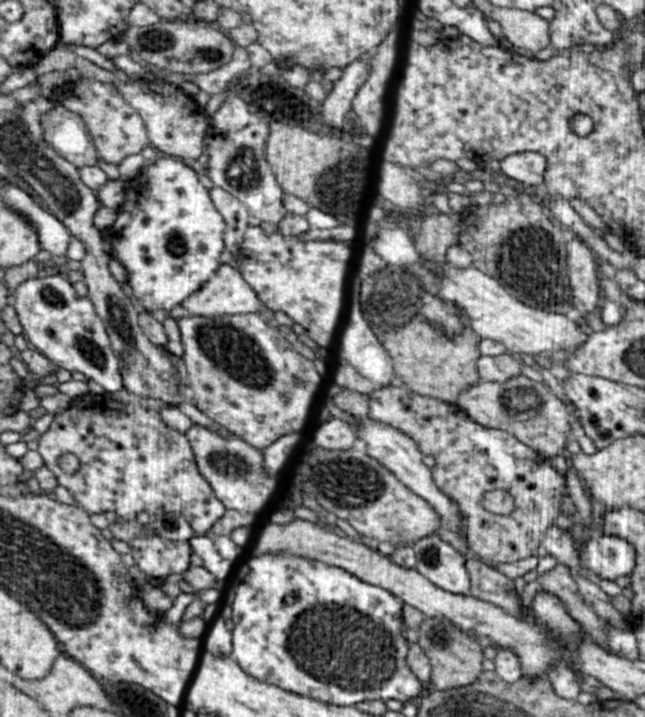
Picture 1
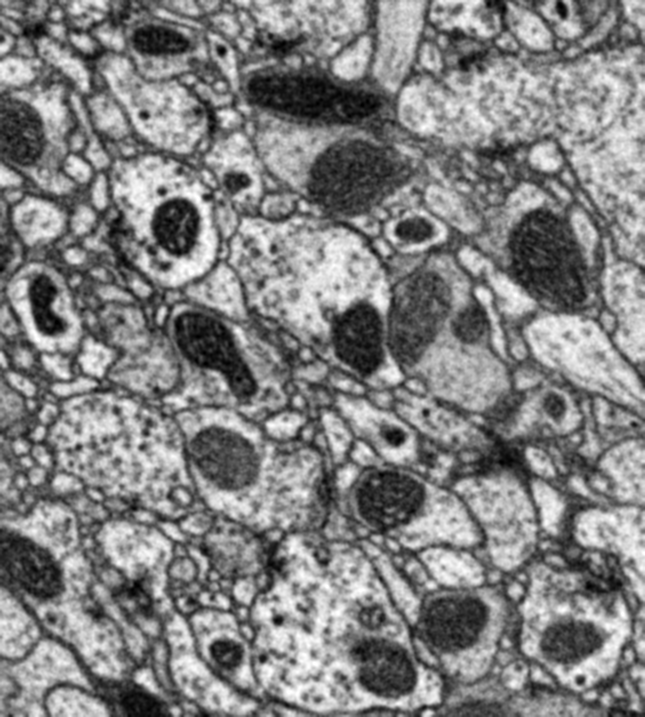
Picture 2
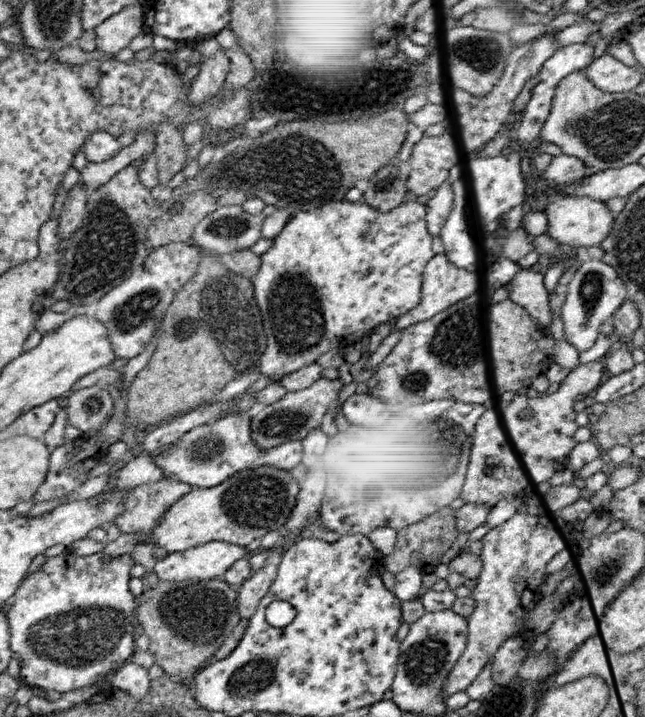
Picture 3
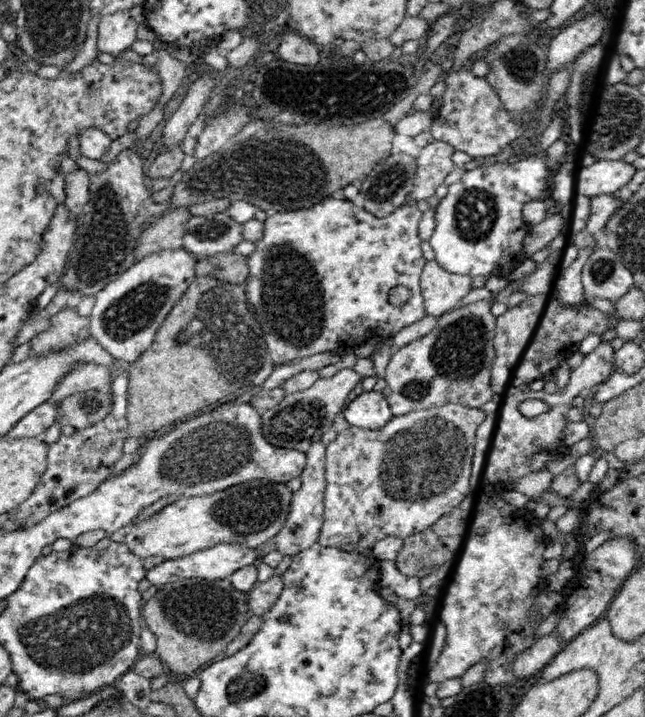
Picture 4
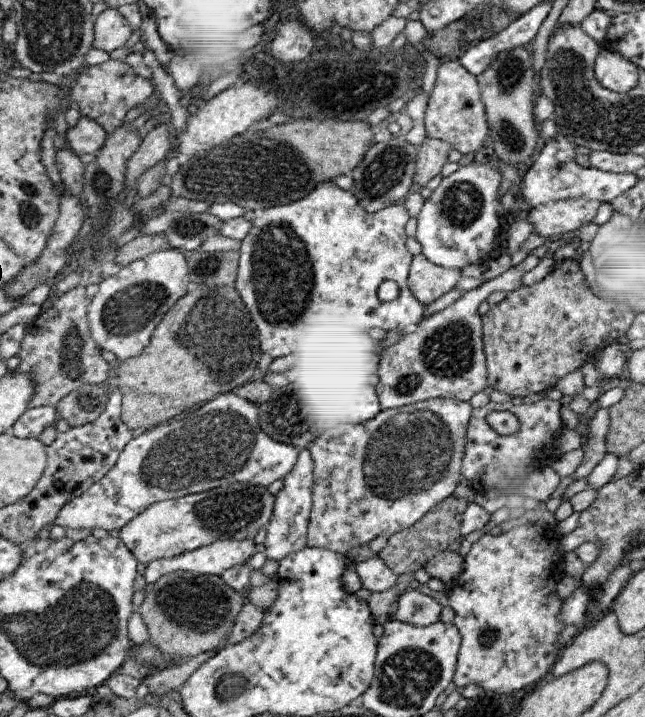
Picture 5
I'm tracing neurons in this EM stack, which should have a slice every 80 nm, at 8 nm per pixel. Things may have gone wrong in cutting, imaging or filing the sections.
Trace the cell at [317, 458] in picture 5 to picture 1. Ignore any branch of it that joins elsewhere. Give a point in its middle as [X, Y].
[232, 466]

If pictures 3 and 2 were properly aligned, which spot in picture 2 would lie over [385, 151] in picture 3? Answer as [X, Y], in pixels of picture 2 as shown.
[275, 155]

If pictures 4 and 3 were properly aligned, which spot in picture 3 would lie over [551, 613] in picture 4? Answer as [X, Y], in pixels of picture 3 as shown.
[567, 613]

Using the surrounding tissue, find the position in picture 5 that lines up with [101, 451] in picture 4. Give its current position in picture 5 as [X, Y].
[97, 450]

